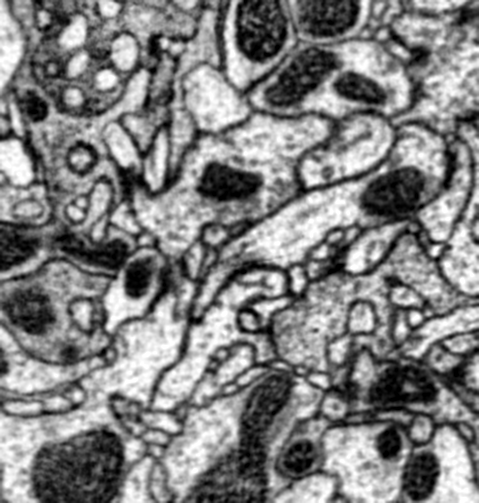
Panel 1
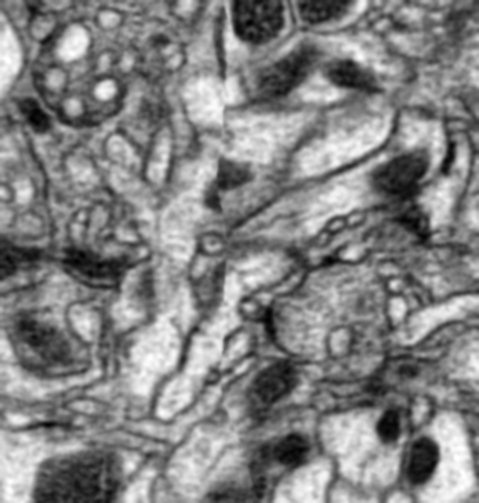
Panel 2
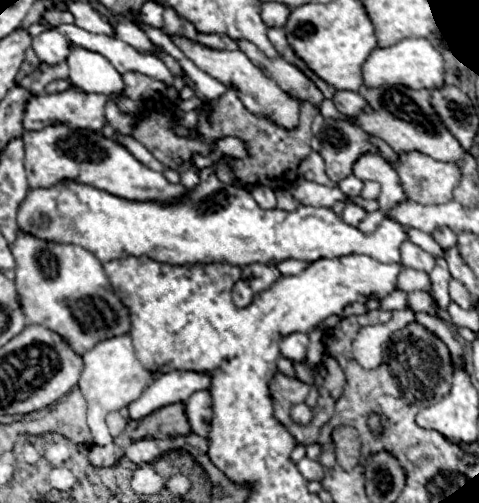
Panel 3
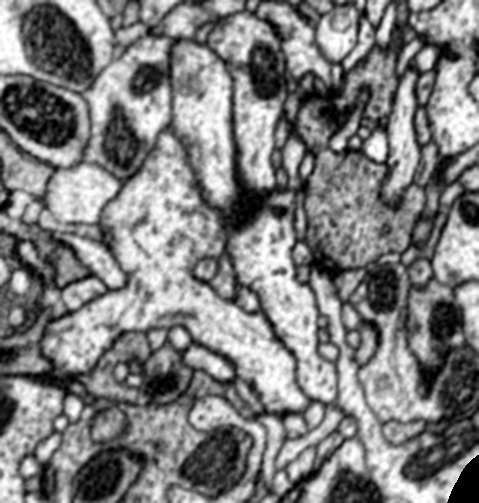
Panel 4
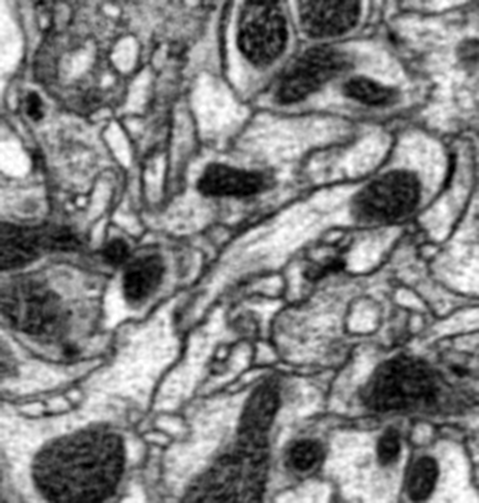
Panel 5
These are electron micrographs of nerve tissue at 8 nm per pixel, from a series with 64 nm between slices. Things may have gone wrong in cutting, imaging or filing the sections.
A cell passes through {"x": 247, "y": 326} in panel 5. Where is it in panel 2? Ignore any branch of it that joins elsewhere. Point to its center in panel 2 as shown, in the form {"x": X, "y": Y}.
{"x": 251, "y": 306}

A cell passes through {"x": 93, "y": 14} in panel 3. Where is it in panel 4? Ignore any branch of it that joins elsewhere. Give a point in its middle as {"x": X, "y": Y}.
{"x": 376, "y": 5}

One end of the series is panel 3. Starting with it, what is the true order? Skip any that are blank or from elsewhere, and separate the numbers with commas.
3, 4, 2, 1, 5

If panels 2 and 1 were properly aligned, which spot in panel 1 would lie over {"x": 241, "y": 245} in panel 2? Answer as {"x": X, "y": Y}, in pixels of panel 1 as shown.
{"x": 242, "y": 257}

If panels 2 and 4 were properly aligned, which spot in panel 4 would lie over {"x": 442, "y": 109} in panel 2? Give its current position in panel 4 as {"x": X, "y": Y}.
{"x": 231, "y": 10}

